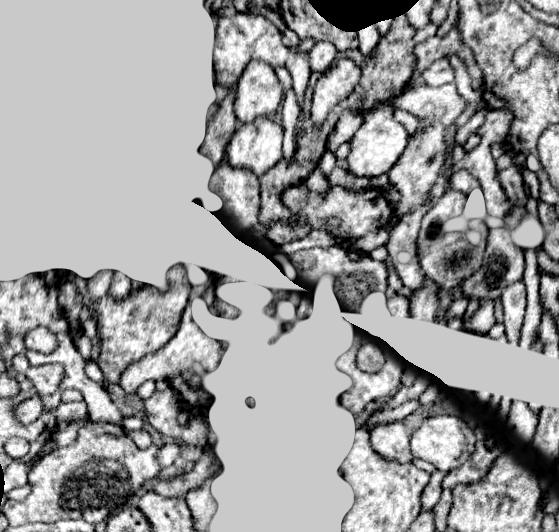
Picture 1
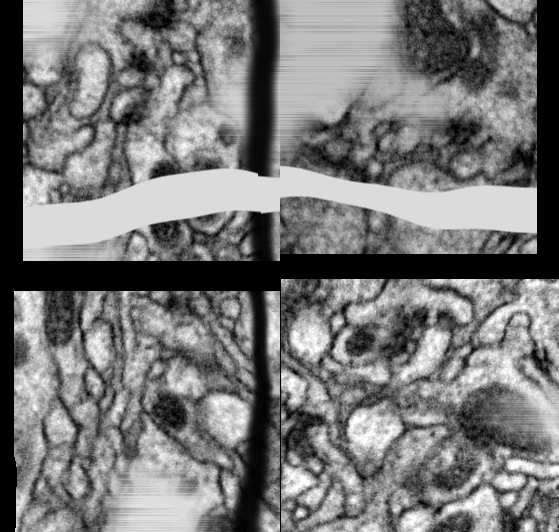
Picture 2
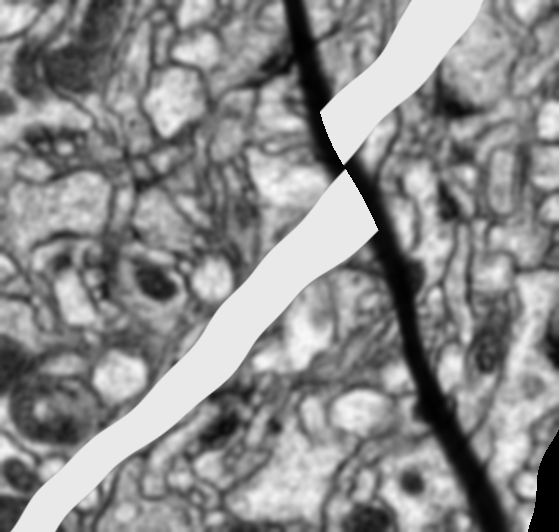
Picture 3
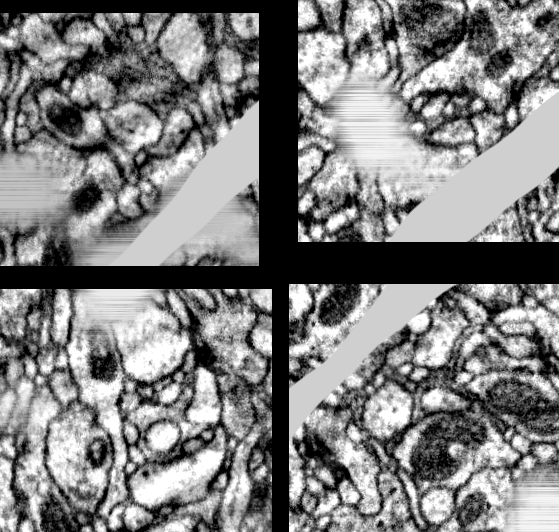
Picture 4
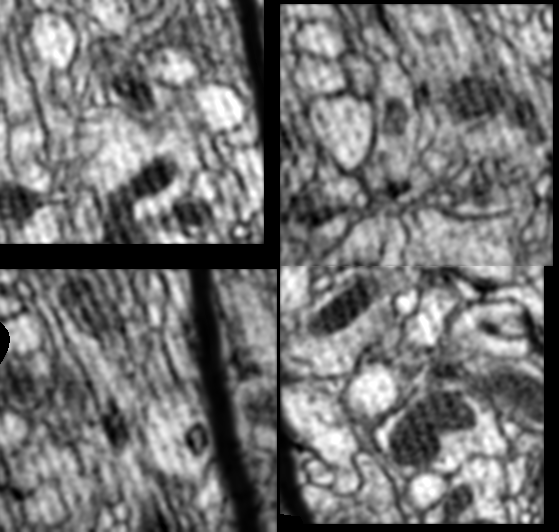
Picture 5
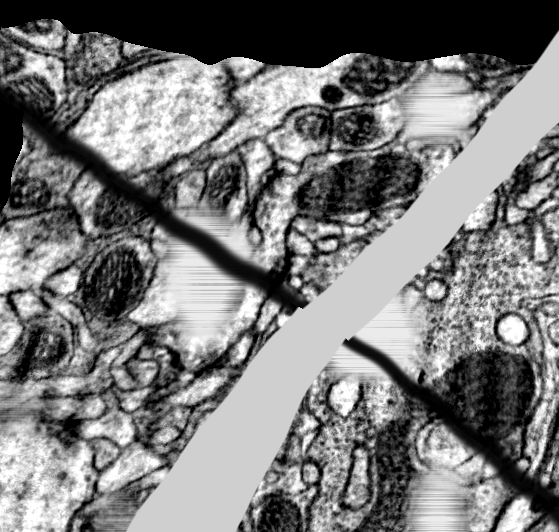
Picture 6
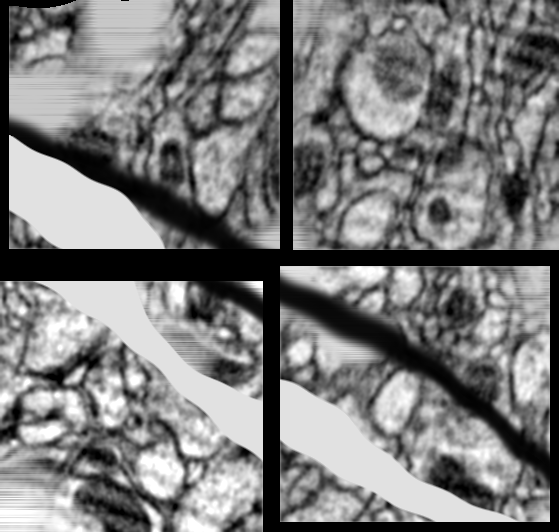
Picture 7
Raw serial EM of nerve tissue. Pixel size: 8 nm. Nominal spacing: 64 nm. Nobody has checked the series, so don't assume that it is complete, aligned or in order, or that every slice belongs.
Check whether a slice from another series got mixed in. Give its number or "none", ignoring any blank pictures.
6

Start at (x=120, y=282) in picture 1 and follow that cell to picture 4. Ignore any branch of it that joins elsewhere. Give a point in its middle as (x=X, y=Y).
(x=458, y=130)

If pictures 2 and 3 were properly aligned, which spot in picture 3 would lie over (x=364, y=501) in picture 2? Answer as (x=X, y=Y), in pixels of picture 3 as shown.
(x=136, y=480)

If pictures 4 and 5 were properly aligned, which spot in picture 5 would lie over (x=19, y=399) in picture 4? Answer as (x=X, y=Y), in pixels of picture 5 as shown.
(x=110, y=387)

